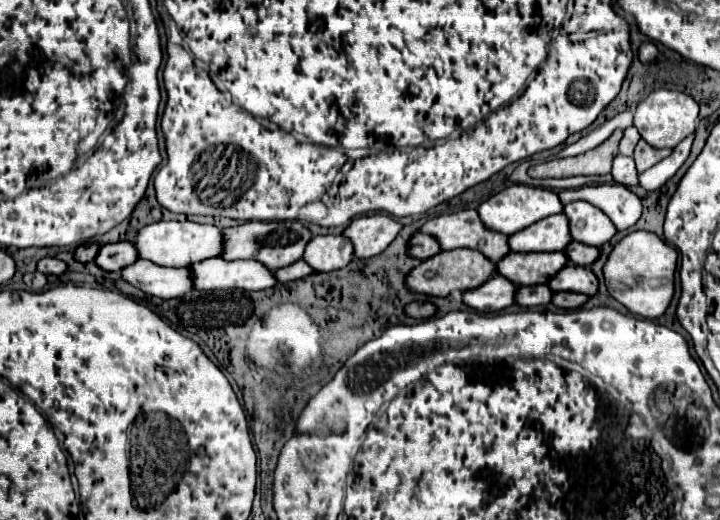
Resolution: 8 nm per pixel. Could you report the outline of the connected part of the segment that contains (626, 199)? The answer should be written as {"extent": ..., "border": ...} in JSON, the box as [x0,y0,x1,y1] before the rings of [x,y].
{"extent":[558,184,642,230],"border":[[[598,184],[598,186],[582,186],[576,190],[560,190],[558,192],[562,204],[574,200],[586,200],[598,206],[618,230],[628,230],[634,226],[642,214],[640,198],[620,184]]]}

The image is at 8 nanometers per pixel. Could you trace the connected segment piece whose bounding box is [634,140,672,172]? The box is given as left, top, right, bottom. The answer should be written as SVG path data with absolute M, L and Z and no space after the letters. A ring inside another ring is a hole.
M640 140L636 150L634 150L634 160L636 160L636 168L638 172L644 172L648 168L652 168L654 164L658 164L660 160L664 160L666 156L670 156L672 150L664 148L664 150L658 150L658 148L652 148L648 142Z

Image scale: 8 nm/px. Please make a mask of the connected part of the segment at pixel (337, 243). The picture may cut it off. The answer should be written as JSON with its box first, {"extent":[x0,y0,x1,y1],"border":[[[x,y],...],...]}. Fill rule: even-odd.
{"extent":[304,236,354,272],"border":[[[316,236],[308,242],[304,260],[316,272],[332,272],[348,266],[354,258],[352,242],[346,236]]]}

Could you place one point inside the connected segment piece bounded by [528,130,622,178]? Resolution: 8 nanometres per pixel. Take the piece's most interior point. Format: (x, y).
(598, 161)

